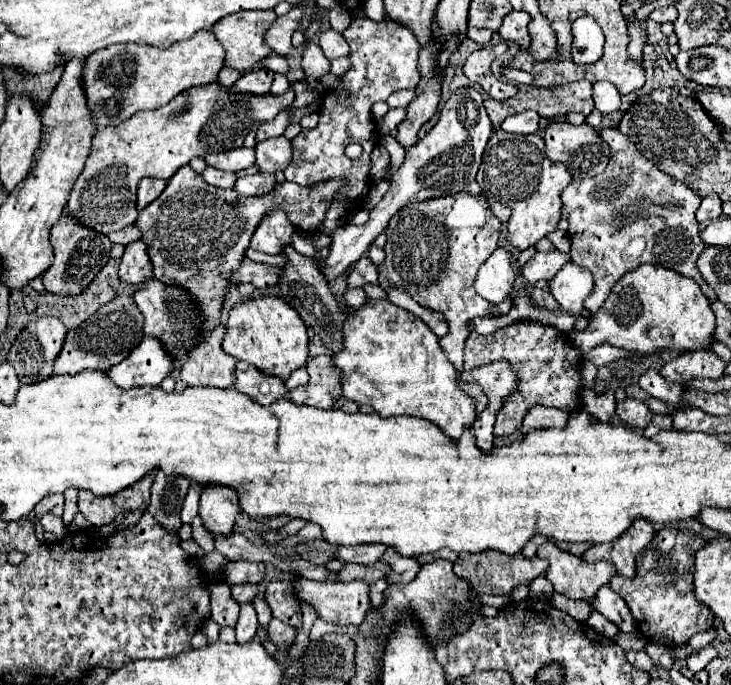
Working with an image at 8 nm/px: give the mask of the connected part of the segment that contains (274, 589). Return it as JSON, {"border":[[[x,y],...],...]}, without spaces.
{"border":[[[280,580],[280,582],[270,582],[266,586],[266,594],[264,594],[266,604],[272,608],[272,616],[282,620],[284,624],[292,626],[292,628],[300,628],[302,626],[302,610],[296,604],[296,600],[292,598],[292,584],[290,580]]]}

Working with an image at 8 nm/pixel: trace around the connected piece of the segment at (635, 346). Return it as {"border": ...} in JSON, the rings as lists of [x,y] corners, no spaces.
{"border":[[[642,264],[628,272],[610,292],[604,306],[594,314],[584,332],[572,332],[572,344],[588,354],[594,346],[608,342],[642,356],[658,352],[710,350],[714,338],[714,312],[700,286],[668,268]]]}

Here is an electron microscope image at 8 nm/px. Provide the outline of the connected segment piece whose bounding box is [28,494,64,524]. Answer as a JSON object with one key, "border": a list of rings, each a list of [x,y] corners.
{"border":[[[48,496],[48,498],[44,498],[32,512],[30,512],[30,516],[28,516],[28,520],[32,522],[32,524],[36,524],[36,520],[40,520],[40,516],[44,516],[44,514],[48,514],[48,512],[52,512],[52,514],[56,514],[56,516],[62,516],[62,510],[64,510],[64,496]]]}

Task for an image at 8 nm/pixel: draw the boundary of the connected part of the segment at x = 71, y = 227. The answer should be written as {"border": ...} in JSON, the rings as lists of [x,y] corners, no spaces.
{"border":[[[62,216],[54,224],[54,228],[50,230],[50,242],[54,248],[54,262],[42,274],[42,282],[44,282],[46,292],[60,294],[60,296],[80,294],[92,282],[92,278],[106,266],[110,258],[110,248],[112,248],[108,236],[90,230],[68,216]]]}

